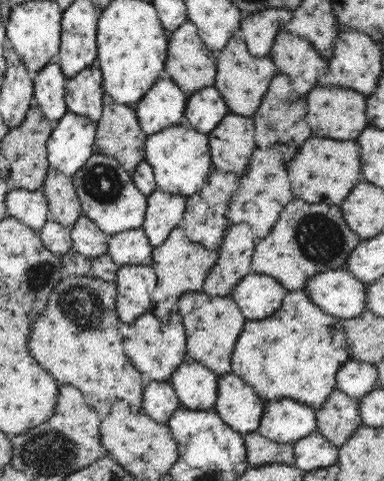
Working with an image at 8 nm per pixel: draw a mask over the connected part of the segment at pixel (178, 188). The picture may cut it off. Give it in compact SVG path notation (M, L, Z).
M181 123L156 134L147 135L145 160L153 168L160 191L186 198L200 193L211 172L216 168L211 158L208 135L192 128L190 124Z

